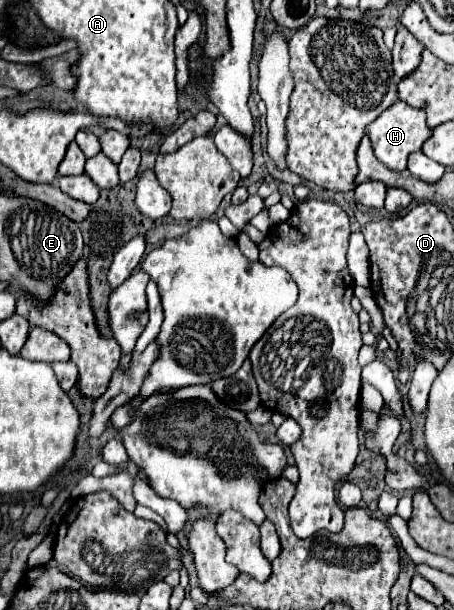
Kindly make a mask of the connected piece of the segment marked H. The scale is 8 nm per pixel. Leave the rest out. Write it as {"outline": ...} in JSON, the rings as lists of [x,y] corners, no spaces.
{"outline":[[[396,101],[376,121],[372,121],[366,127],[366,135],[370,135],[376,159],[380,163],[384,163],[388,169],[402,171],[402,169],[406,169],[408,155],[422,149],[422,143],[432,135],[432,129],[426,125],[426,113],[406,105],[404,101]]]}

